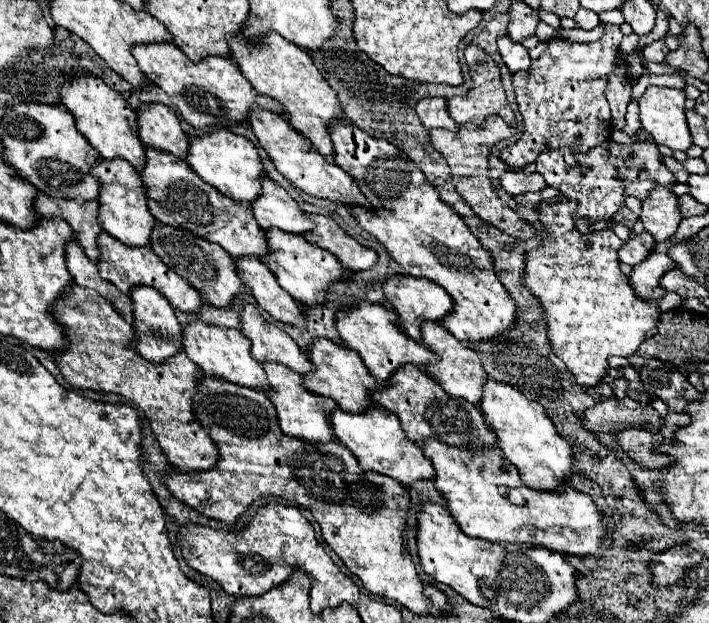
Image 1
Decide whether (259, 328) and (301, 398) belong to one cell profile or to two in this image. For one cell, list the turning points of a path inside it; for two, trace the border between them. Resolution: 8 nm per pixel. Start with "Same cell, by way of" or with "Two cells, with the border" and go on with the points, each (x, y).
Two cells, with the border (262, 364), (267, 362), (279, 363), (293, 369), (302, 376)

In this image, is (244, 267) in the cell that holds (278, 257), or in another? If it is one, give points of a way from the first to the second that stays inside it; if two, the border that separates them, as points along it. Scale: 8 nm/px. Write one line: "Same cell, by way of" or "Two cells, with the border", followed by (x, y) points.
Two cells, with the border (260, 258), (260, 261), (276, 276), (280, 287), (285, 289), (297, 301), (297, 304), (300, 304), (302, 307)

